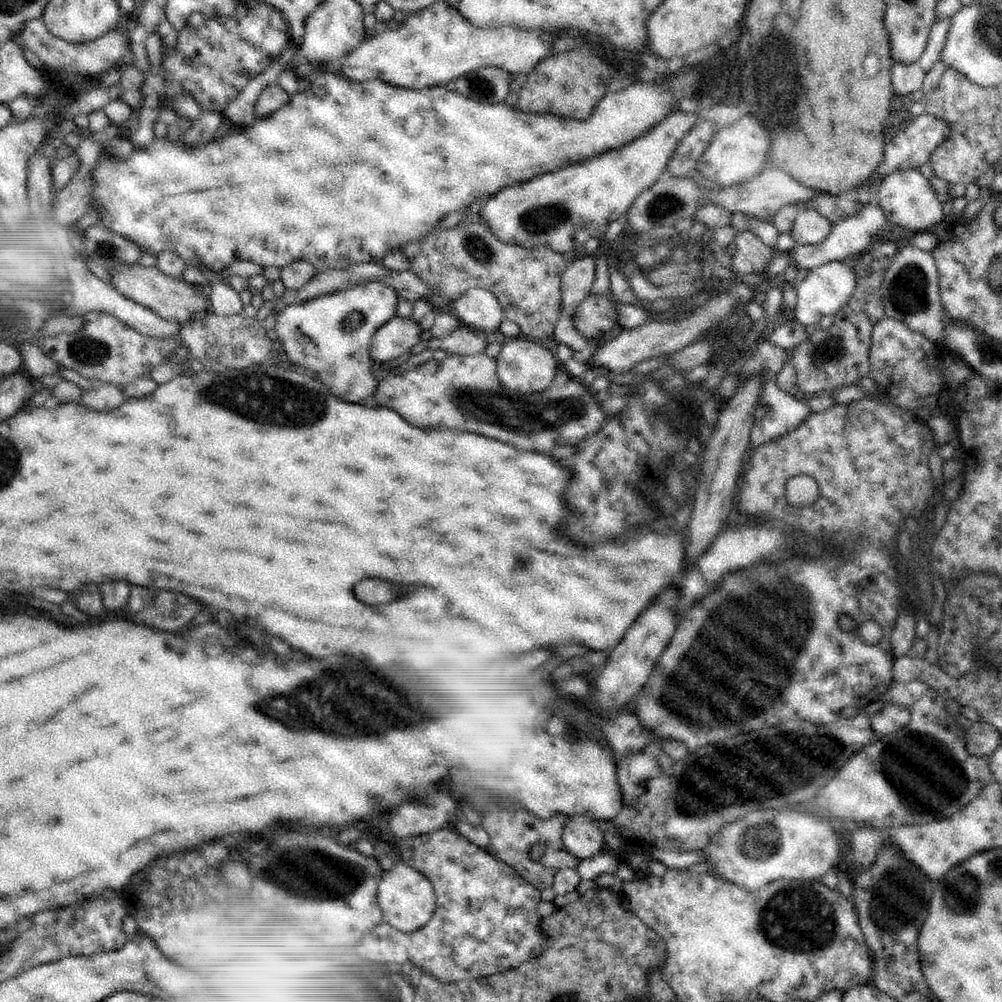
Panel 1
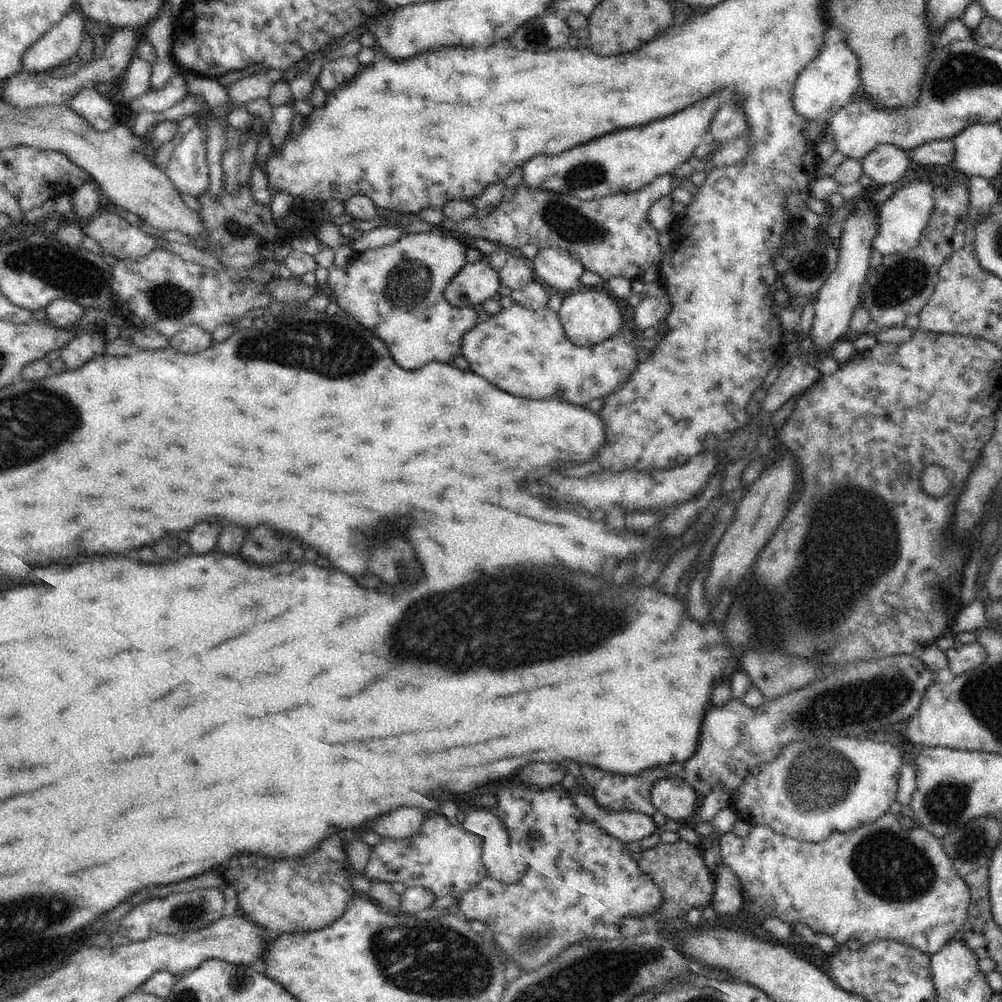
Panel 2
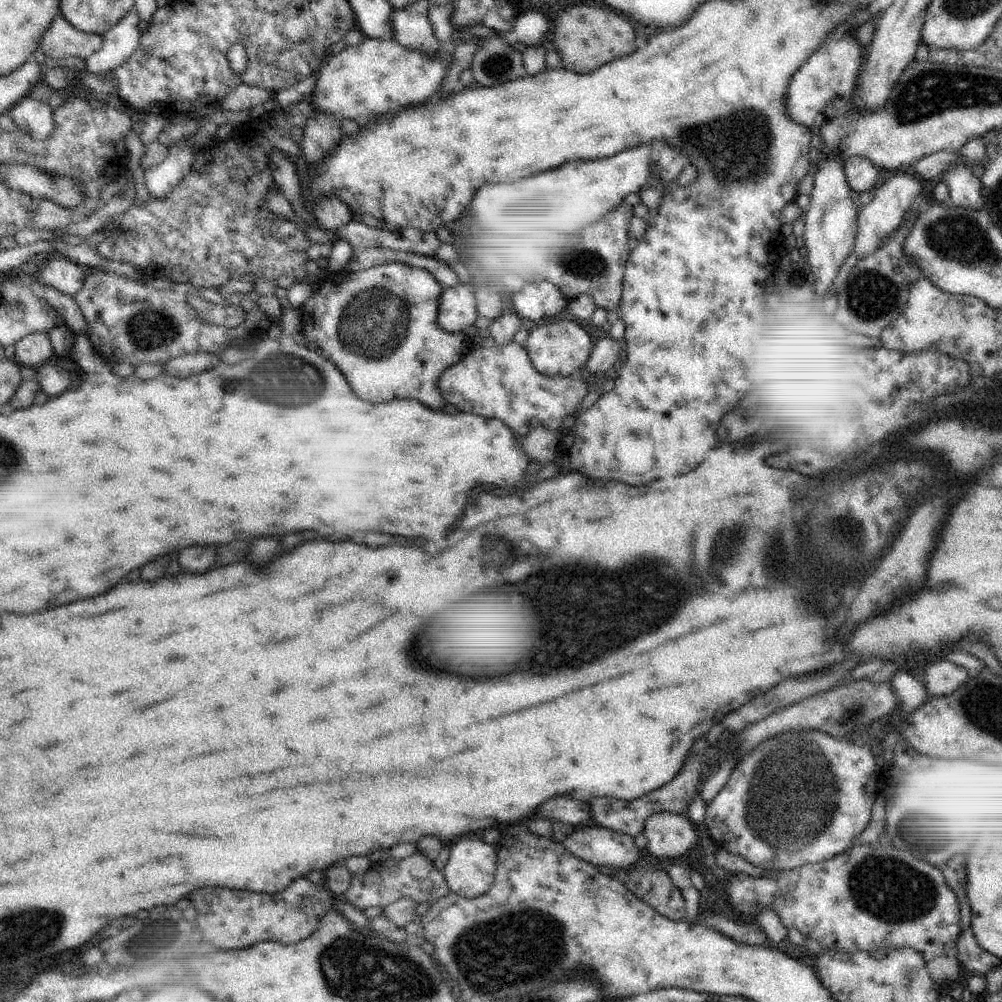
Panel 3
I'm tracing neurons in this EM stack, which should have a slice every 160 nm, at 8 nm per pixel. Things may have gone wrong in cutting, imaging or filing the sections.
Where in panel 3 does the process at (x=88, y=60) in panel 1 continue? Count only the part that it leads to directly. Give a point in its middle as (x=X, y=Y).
(x=62, y=41)

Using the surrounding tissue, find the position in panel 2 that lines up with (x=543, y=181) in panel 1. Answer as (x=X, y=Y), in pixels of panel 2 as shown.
(x=610, y=123)

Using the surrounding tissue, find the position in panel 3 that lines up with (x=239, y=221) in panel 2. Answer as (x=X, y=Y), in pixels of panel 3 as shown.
(x=209, y=250)

